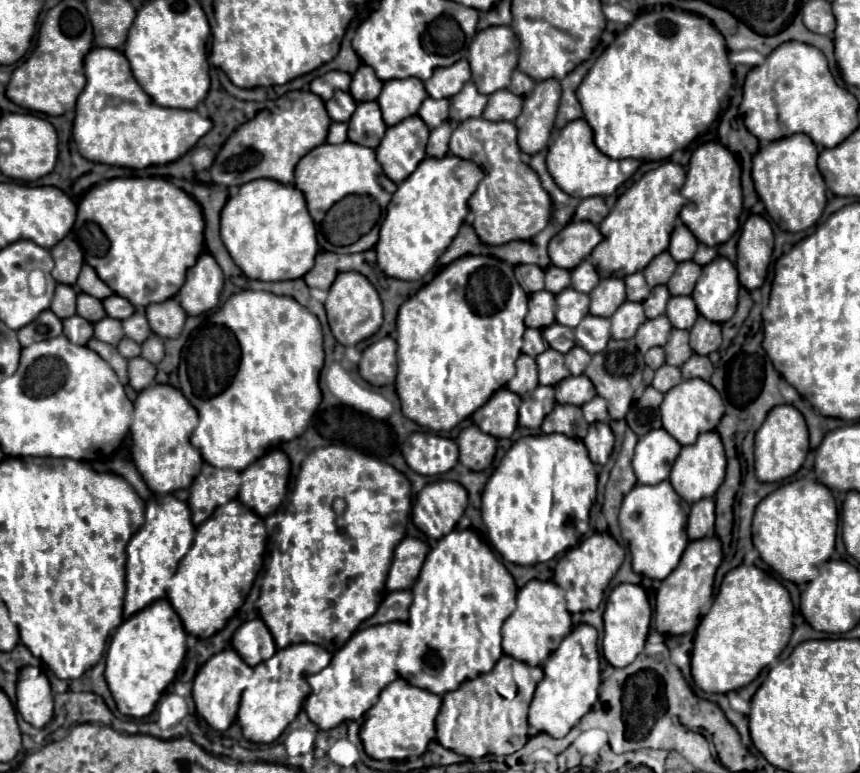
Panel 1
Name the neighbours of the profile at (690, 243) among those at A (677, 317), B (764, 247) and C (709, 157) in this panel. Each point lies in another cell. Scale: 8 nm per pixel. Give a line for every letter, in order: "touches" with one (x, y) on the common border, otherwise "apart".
A: apart
B: apart
C: touches (689, 230)

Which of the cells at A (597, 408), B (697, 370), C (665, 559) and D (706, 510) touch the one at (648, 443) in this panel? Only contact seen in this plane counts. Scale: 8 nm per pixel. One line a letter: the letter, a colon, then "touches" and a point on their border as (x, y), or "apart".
A: apart
B: apart
C: touches (652, 484)
D: apart

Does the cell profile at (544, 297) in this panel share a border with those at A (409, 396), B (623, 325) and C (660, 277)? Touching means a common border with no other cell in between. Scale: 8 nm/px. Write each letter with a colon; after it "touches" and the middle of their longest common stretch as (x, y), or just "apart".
A: touches (527, 312)
B: apart
C: apart

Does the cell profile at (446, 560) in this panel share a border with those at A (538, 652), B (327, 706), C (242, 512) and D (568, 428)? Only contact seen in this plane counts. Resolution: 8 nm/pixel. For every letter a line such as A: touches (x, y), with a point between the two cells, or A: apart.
A: touches (505, 620)
B: touches (399, 649)
C: apart
D: apart

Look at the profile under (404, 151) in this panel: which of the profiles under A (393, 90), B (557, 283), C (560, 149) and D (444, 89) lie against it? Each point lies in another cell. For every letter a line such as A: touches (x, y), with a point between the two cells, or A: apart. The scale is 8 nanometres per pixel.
A: touches (402, 119)
B: apart
C: apart
D: apart

